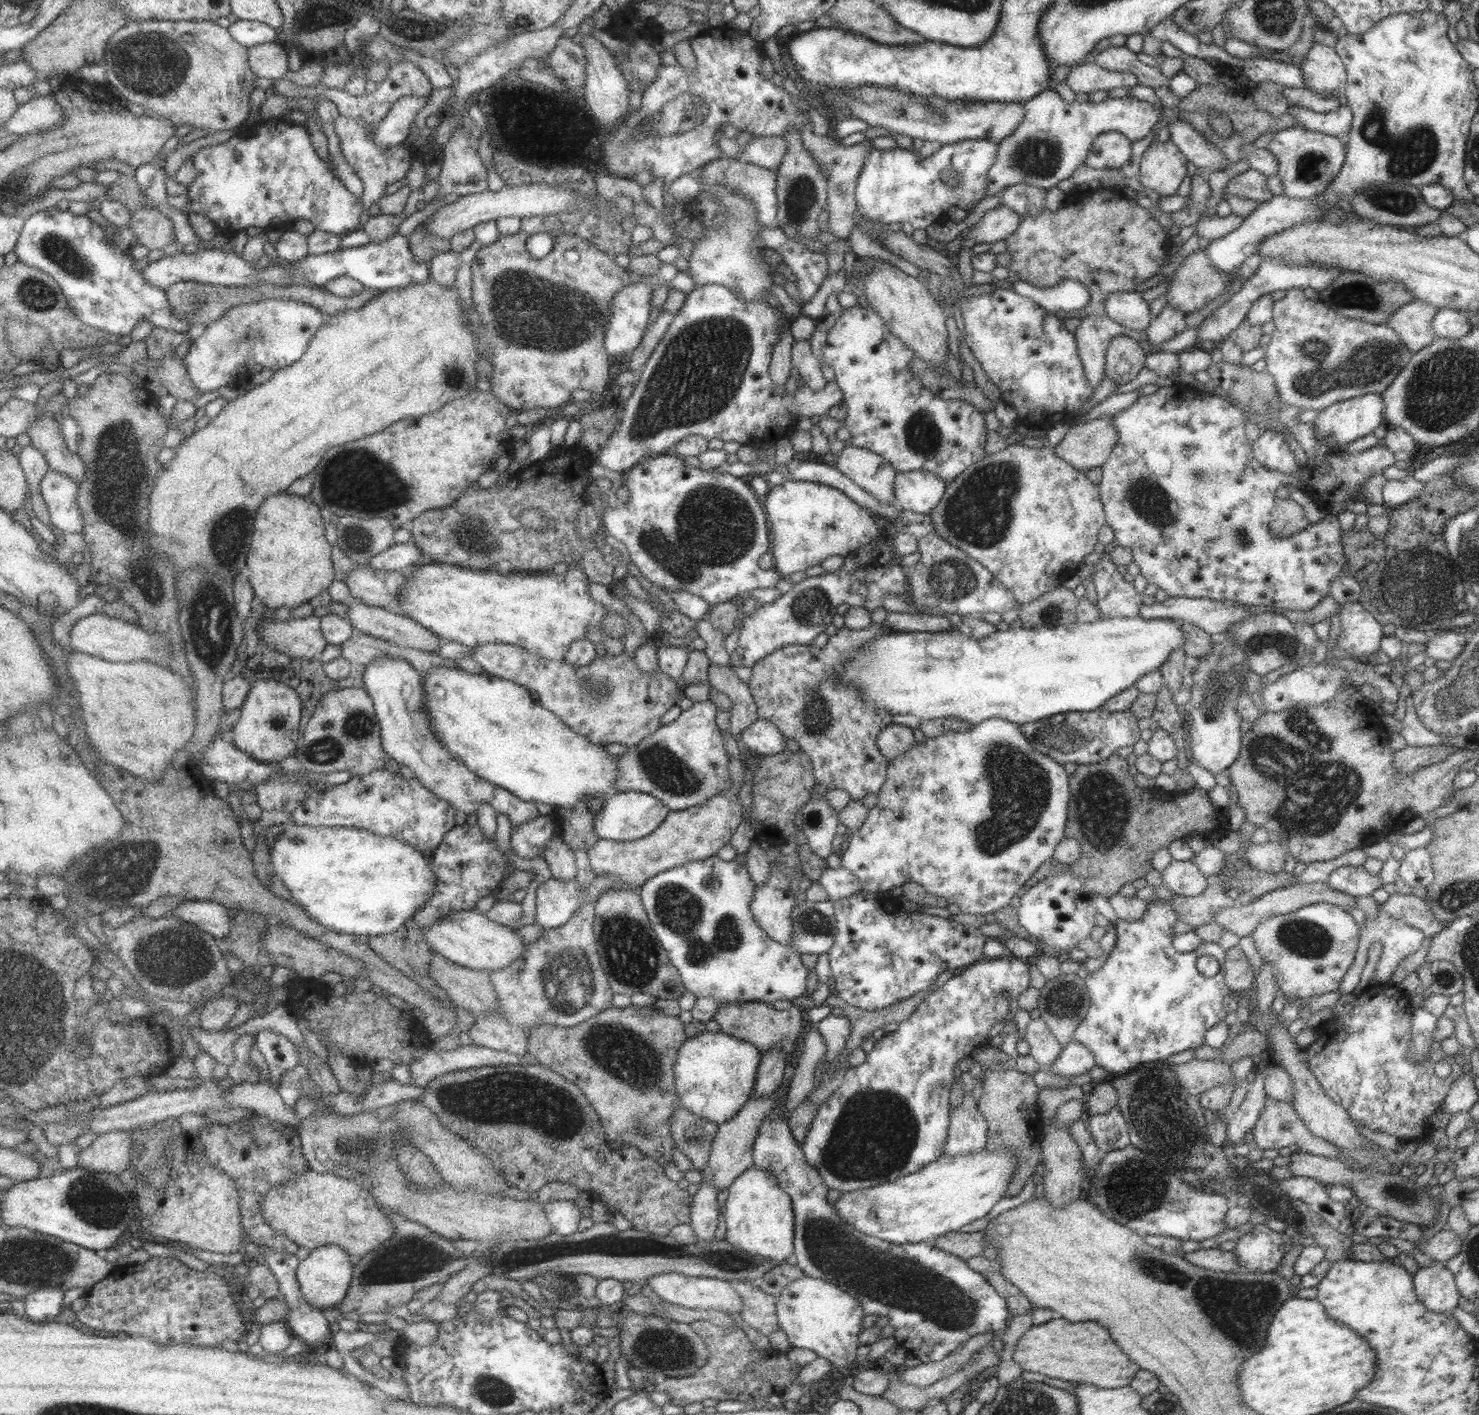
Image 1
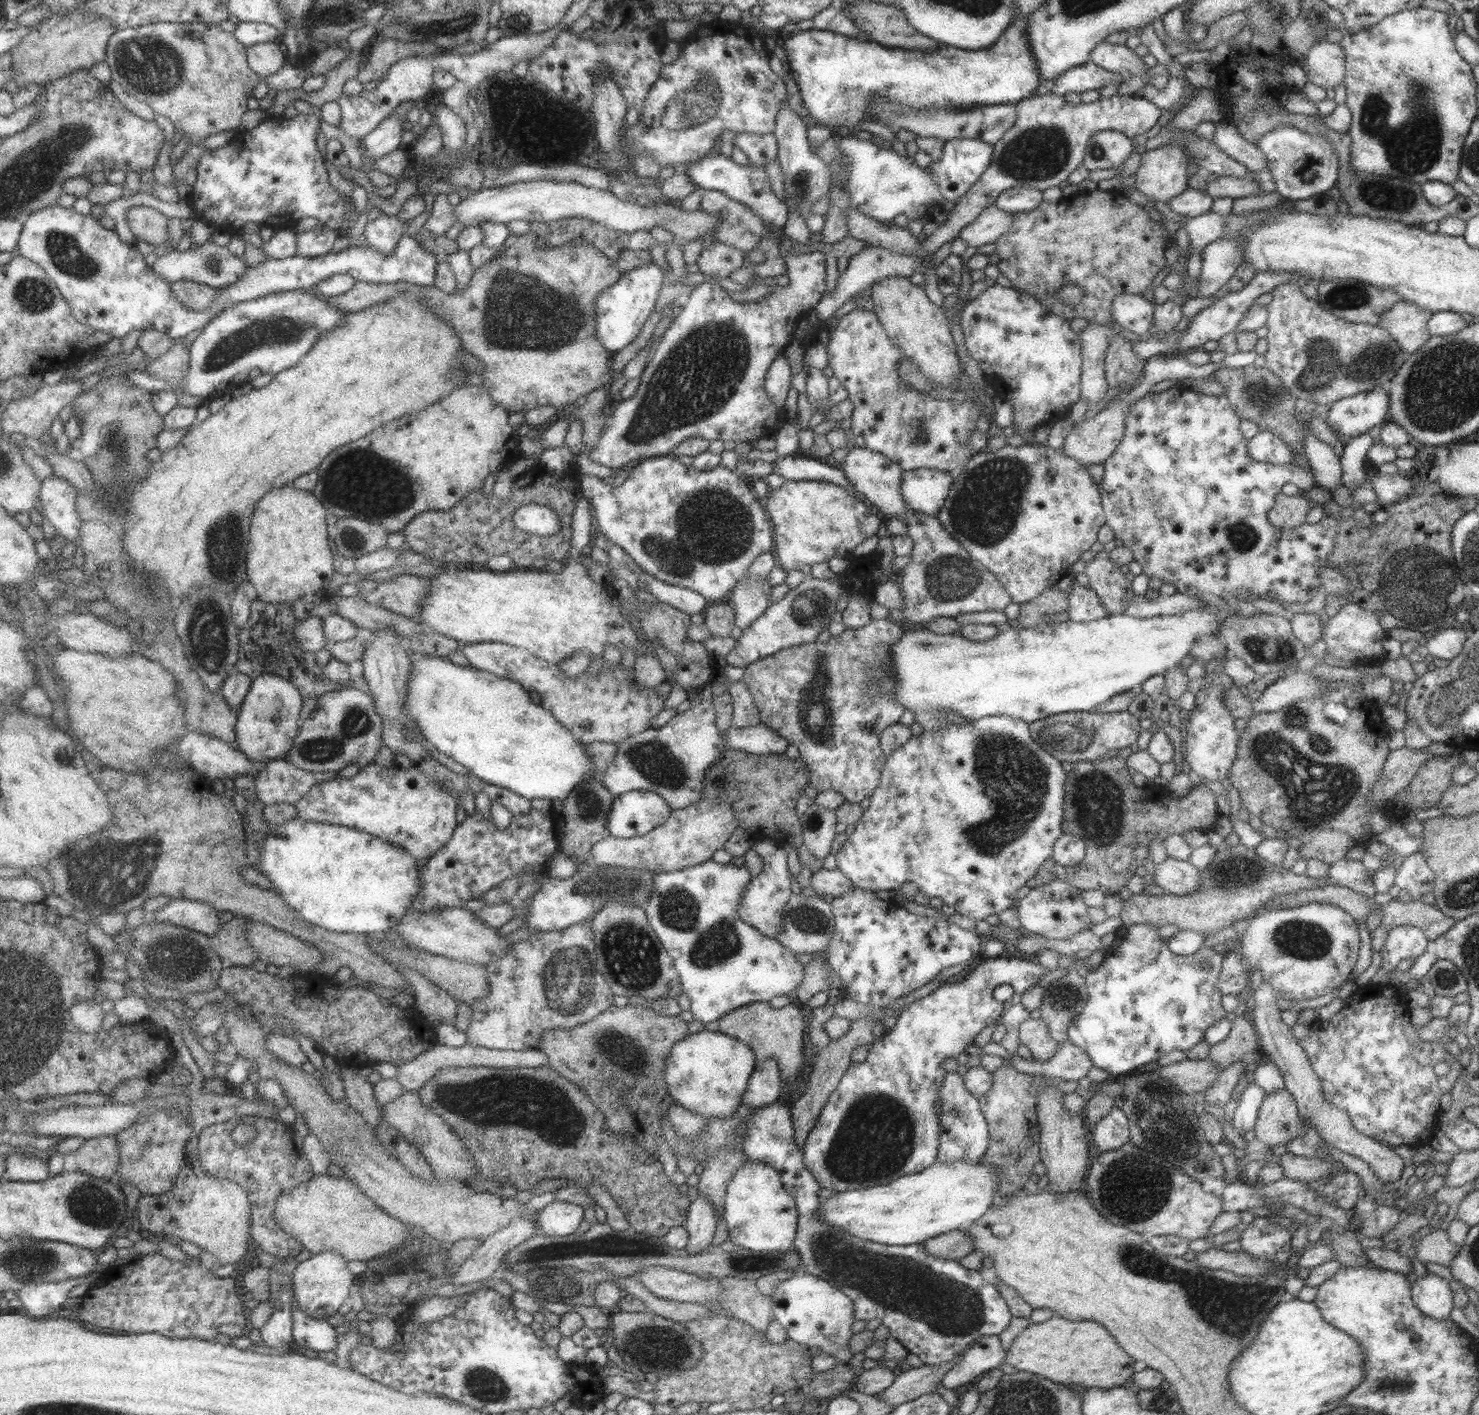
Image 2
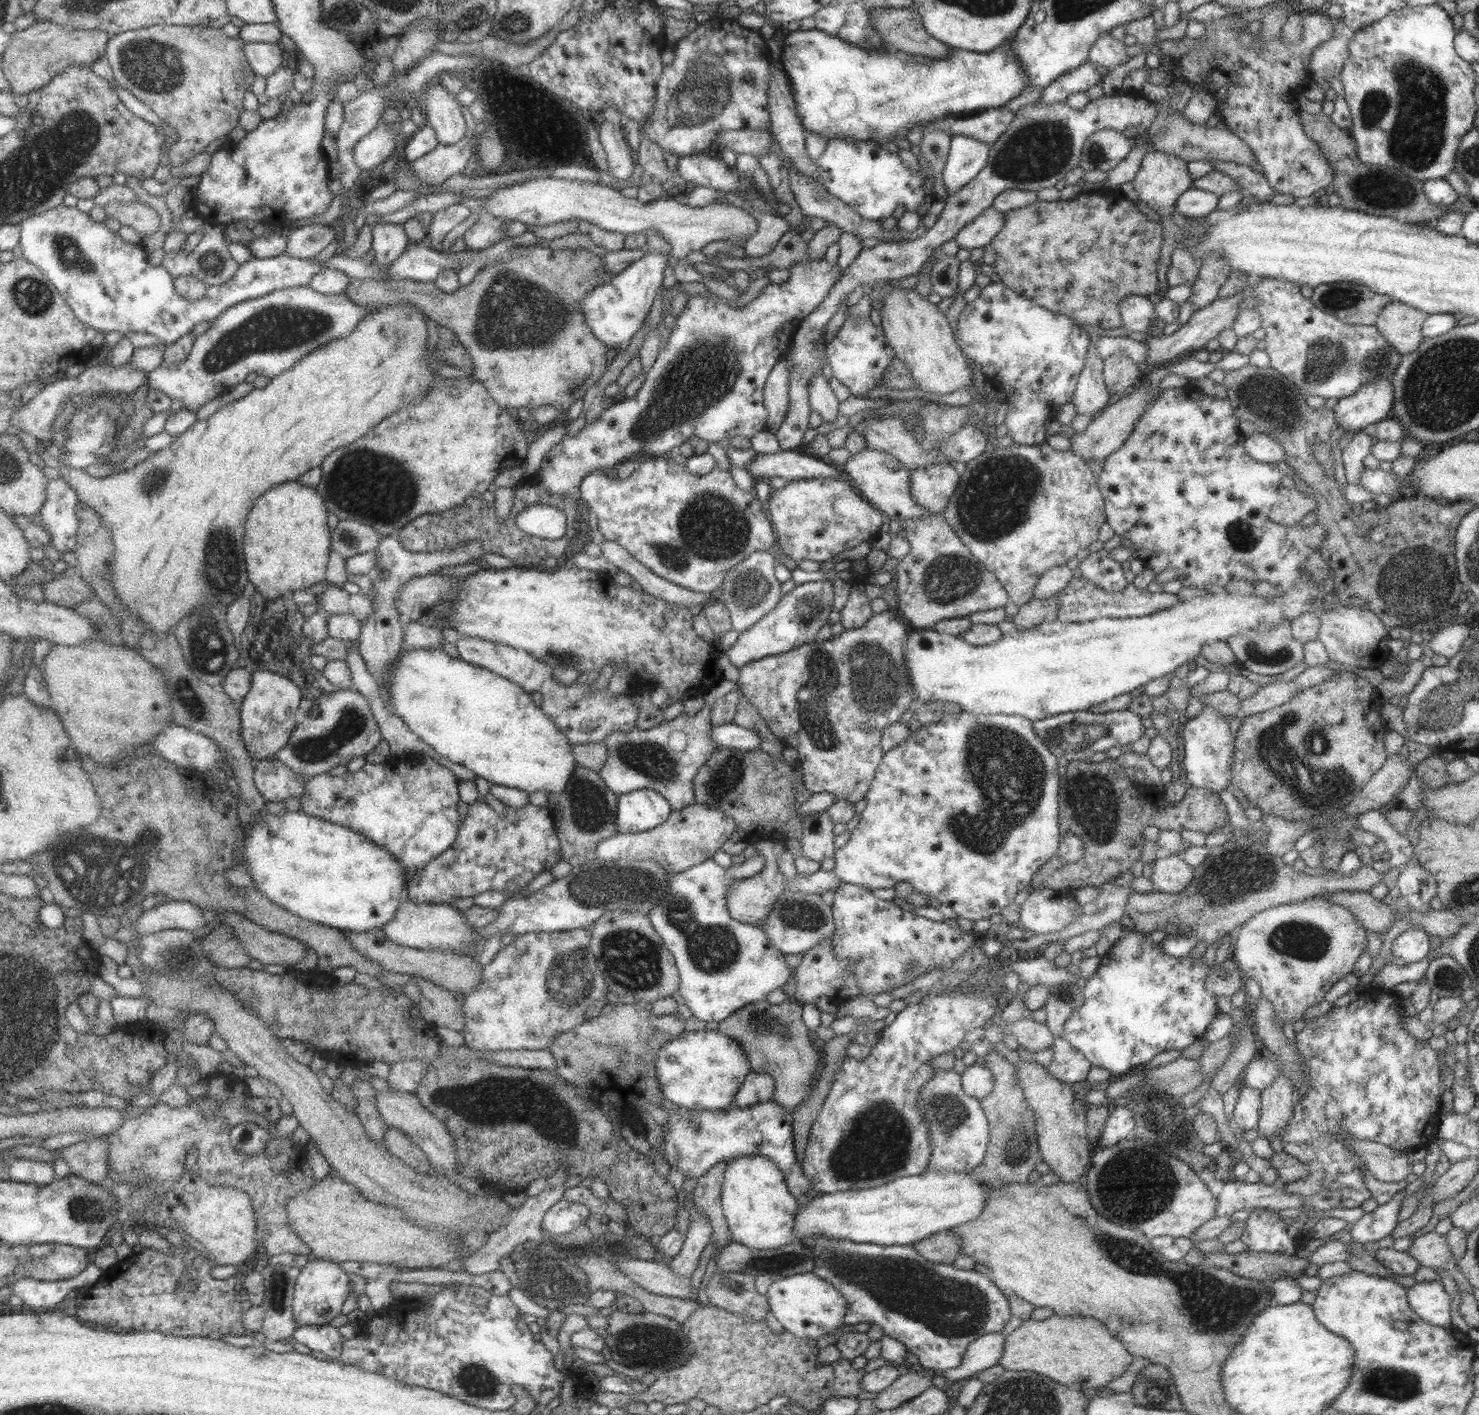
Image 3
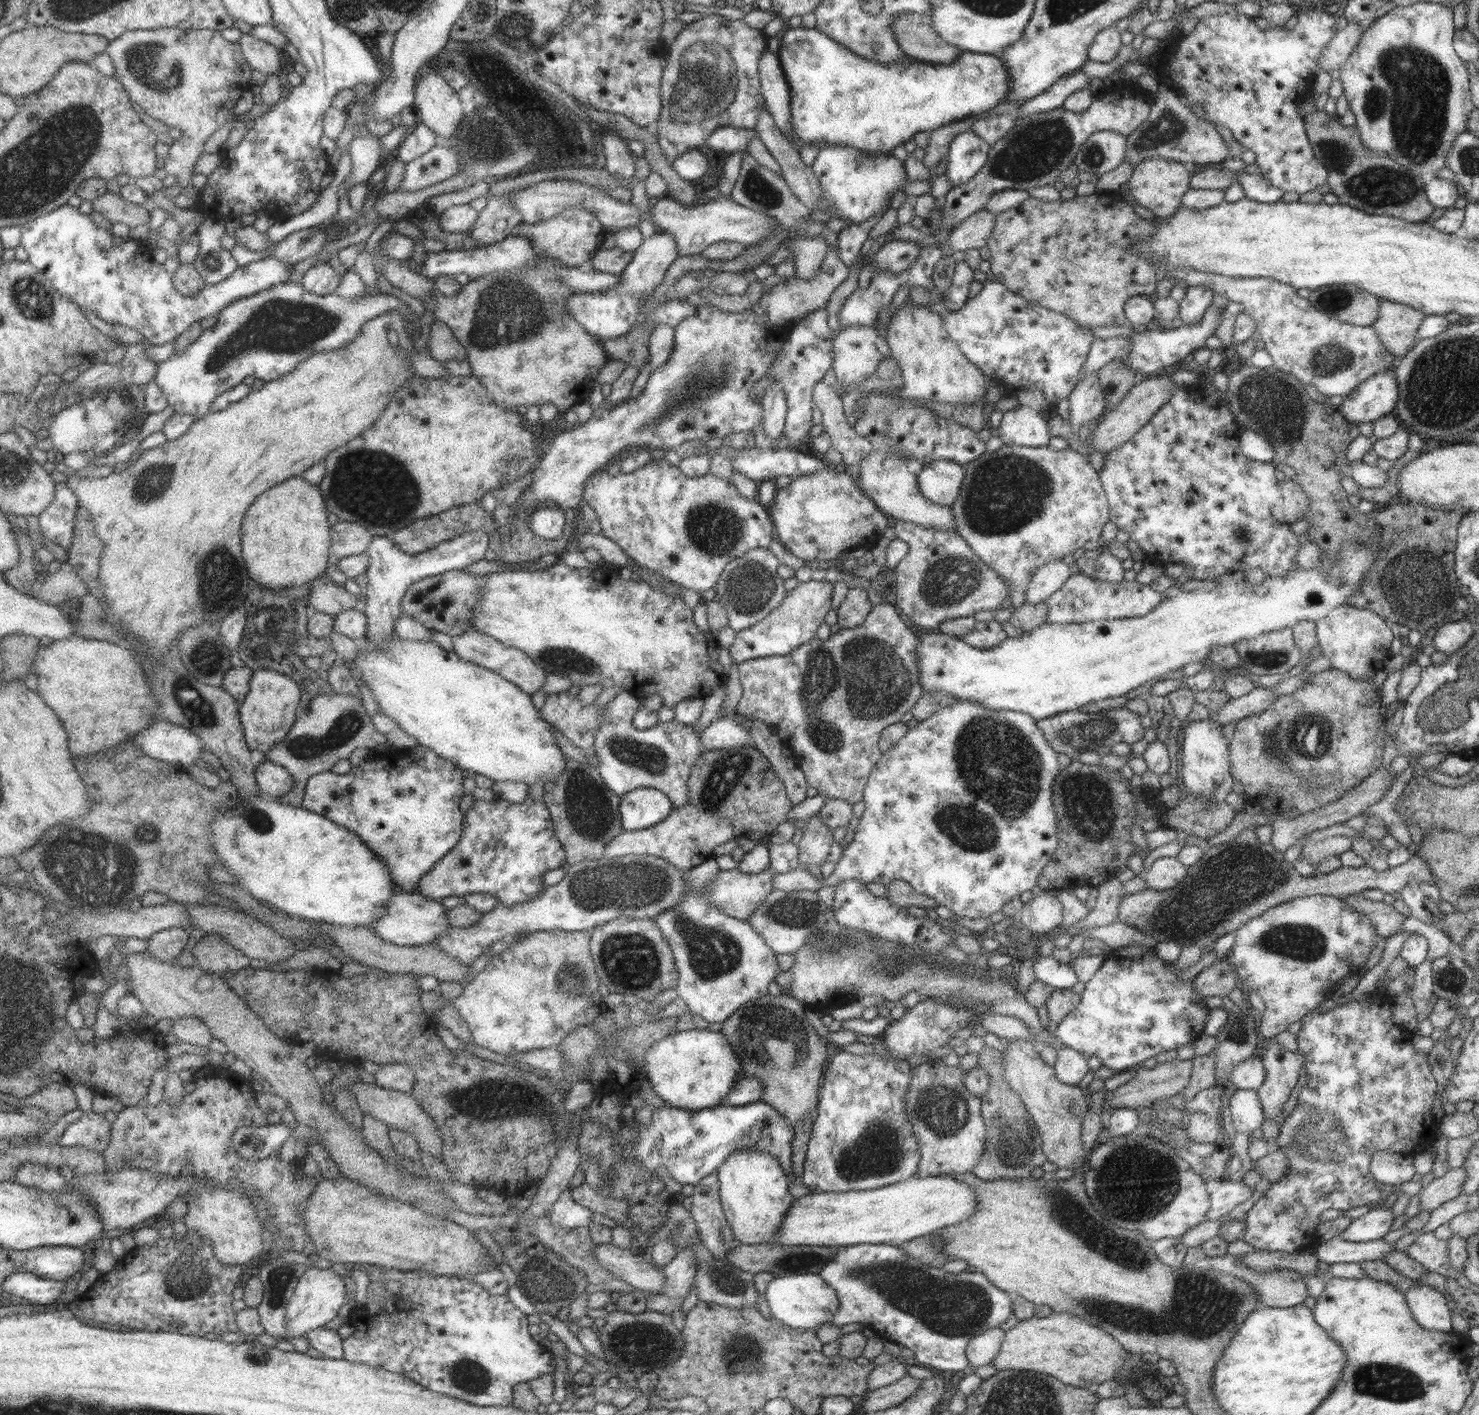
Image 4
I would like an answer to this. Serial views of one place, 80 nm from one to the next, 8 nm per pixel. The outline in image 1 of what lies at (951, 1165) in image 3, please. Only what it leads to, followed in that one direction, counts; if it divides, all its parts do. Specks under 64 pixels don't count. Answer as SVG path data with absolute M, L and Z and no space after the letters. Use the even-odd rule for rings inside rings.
M954 1078L952 1086L961 1085L964 1095L959 1107L949 1111L950 1123L943 1143L943 1155L957 1156L981 1151L986 1146L987 1129L985 1117L977 1110L976 1094L969 1095L962 1083Z

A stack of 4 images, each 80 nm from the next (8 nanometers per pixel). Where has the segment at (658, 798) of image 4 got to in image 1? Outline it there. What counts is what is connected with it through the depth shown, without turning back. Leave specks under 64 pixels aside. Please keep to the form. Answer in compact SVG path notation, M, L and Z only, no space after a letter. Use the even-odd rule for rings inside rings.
M632 790L613 792L605 798L591 824L598 839L629 842L643 838L655 830L668 812L668 808L660 800L649 794Z

